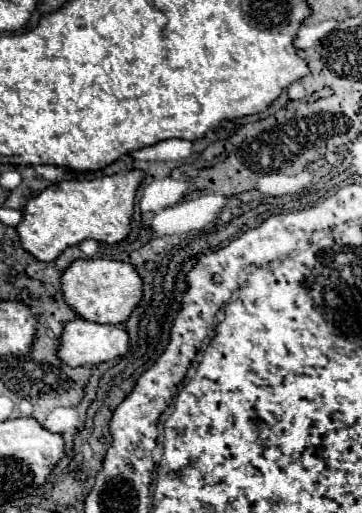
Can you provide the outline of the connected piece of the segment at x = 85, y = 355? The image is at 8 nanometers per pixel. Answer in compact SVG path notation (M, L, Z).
M75 317L63 327L63 335L61 335L59 347L55 349L55 355L61 359L63 365L69 365L69 367L99 365L115 357L121 357L127 351L127 347L129 347L129 337L121 325L99 325L99 323L91 323L81 317Z

